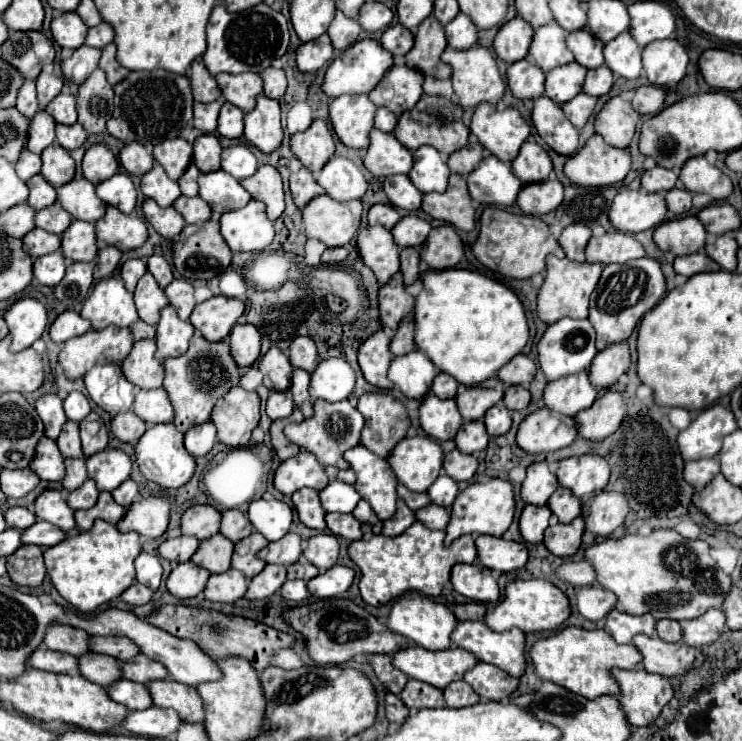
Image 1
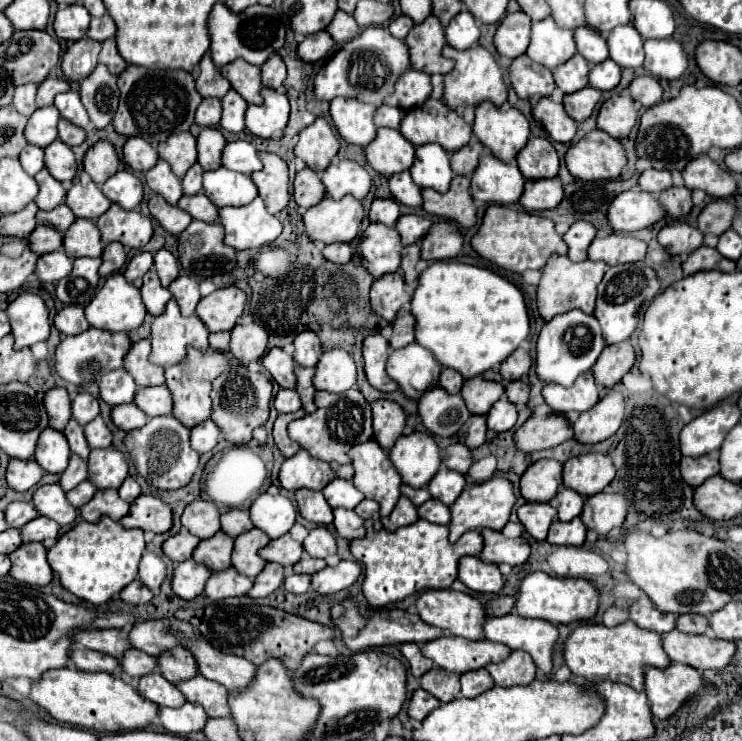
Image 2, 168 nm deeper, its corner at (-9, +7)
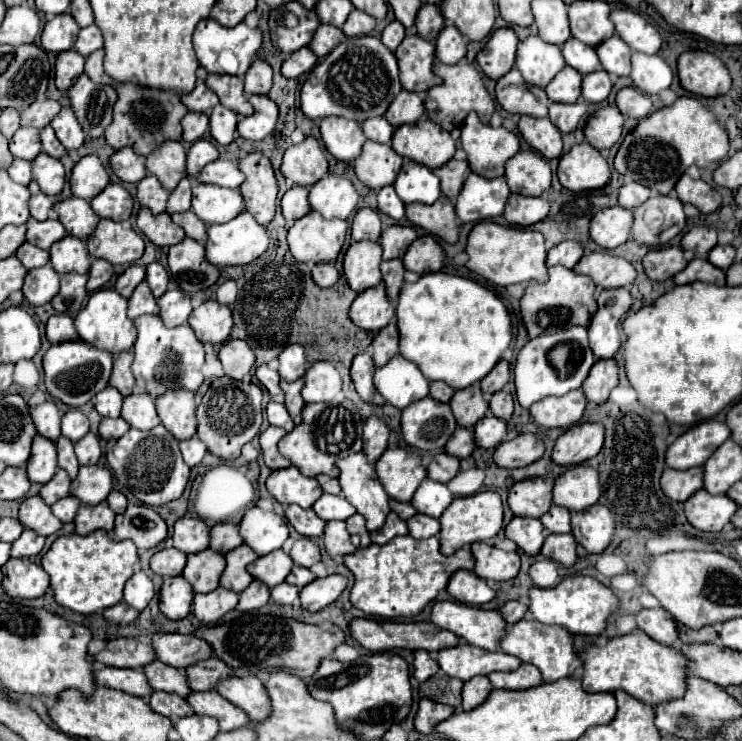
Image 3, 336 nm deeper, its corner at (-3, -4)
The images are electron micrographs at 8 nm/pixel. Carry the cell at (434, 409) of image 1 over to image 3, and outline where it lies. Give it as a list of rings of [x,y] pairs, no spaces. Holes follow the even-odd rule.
[[[426,397],[426,399],[420,399],[418,403],[412,403],[410,407],[402,409],[400,429],[402,429],[402,437],[404,437],[406,445],[410,445],[414,449],[422,449],[422,451],[434,451],[434,449],[442,449],[446,445],[446,441],[450,439],[450,435],[456,429],[456,419],[446,403],[438,403],[436,399]]]

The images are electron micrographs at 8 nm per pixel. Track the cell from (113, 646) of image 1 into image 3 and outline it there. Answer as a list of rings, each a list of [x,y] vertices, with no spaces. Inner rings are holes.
[[[156,633],[152,637],[152,645],[156,649],[156,657],[172,667],[190,667],[202,659],[212,657],[210,643],[196,635],[180,635],[180,633]]]

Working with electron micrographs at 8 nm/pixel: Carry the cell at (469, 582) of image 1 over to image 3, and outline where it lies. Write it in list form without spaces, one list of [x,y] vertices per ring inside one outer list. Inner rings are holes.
[[[456,571],[448,581],[448,593],[464,605],[484,605],[494,599],[494,589],[472,571]]]

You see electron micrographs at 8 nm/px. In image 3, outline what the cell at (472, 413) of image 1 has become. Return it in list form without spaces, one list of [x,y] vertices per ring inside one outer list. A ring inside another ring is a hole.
[[[478,383],[456,391],[450,399],[450,407],[460,427],[474,427],[488,413],[488,403],[484,401]]]

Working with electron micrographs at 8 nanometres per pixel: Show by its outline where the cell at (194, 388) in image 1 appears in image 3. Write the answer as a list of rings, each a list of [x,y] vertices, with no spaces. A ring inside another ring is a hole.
[[[184,389],[166,391],[156,399],[156,411],[160,423],[178,441],[186,441],[196,435],[196,403],[190,391]]]

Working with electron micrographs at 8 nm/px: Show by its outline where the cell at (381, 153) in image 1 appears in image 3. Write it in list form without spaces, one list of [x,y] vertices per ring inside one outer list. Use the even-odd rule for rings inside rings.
[[[366,141],[360,157],[354,161],[356,177],[374,191],[380,191],[384,185],[392,185],[402,167],[402,157],[394,153],[390,145]]]

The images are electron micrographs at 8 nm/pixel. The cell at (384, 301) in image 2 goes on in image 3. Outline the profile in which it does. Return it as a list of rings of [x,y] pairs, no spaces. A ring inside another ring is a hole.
[[[380,283],[376,287],[362,291],[350,305],[348,317],[352,319],[354,325],[358,325],[364,331],[374,333],[386,327],[394,317],[394,307],[388,303],[384,285]]]

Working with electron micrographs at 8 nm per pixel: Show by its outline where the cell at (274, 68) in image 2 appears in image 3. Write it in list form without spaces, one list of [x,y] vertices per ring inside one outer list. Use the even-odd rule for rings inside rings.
[[[254,59],[254,63],[250,65],[250,71],[246,71],[244,77],[244,91],[246,95],[266,95],[272,87],[272,67],[262,61],[262,59]]]

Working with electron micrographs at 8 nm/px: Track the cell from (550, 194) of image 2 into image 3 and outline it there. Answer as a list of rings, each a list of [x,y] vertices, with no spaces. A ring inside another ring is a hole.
[[[510,195],[506,201],[504,217],[512,225],[520,227],[530,227],[542,219],[546,219],[550,211],[550,205],[546,203],[544,197],[522,197],[522,195]]]

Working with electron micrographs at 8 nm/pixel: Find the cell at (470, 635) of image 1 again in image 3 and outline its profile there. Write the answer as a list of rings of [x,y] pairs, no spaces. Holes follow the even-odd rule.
[[[522,619],[514,625],[508,625],[506,637],[500,641],[500,649],[504,653],[516,655],[524,663],[536,665],[546,683],[568,677],[582,667],[580,653],[574,649],[572,633],[568,633],[564,627],[546,627],[544,623],[538,623],[536,619]]]

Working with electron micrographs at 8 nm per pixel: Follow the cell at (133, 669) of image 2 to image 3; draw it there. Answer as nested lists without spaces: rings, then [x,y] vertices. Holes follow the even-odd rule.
[[[152,661],[150,665],[144,667],[146,677],[150,681],[150,685],[156,691],[168,691],[168,693],[176,693],[180,697],[190,695],[188,689],[188,679],[184,669],[176,669],[170,665],[164,665],[162,661]]]

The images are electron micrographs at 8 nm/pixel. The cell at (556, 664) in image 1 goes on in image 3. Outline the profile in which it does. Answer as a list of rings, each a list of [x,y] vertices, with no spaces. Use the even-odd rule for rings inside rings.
[[[634,629],[628,635],[620,635],[610,639],[604,647],[588,645],[582,653],[584,659],[584,675],[582,685],[588,693],[598,691],[626,691],[632,697],[648,703],[658,705],[664,701],[678,699],[686,693],[686,657],[668,645],[662,645],[650,639],[642,629]]]

